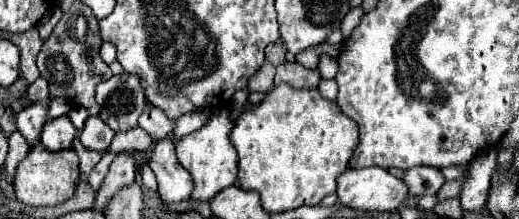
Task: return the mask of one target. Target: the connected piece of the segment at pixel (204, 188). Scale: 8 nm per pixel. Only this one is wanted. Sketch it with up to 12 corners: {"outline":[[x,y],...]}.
{"outline":[[228,111],[176,141],[194,179],[194,201],[208,203],[236,183],[238,153]]}

